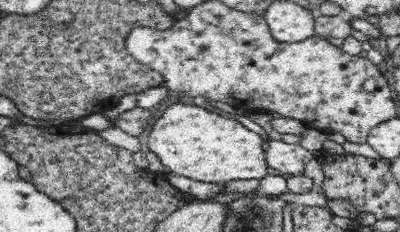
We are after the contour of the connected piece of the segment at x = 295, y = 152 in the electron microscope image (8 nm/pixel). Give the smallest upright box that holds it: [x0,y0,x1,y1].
[263,138,313,176]

